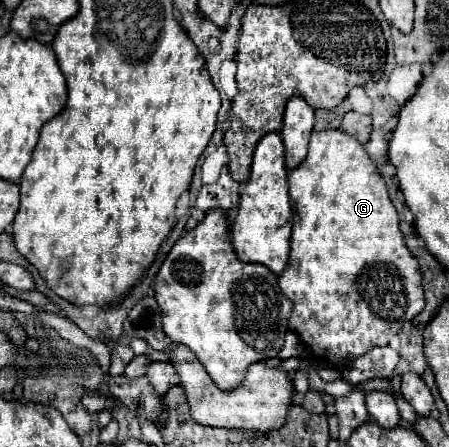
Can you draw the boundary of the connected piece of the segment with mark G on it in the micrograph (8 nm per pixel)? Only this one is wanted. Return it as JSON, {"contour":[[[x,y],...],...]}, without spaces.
{"contour":[[[339,129],[315,131],[311,135],[307,159],[297,169],[289,171],[289,195],[295,209],[291,257],[287,269],[279,277],[283,295],[293,301],[289,329],[299,333],[311,357],[321,365],[349,365],[373,347],[389,345],[403,323],[413,321],[413,317],[423,311],[425,297],[419,263],[405,245],[397,209],[389,199],[387,185],[377,165],[355,137]]]}

